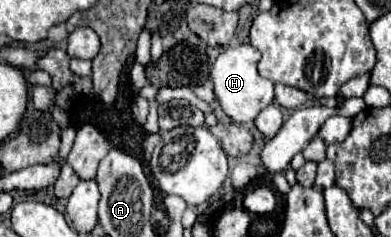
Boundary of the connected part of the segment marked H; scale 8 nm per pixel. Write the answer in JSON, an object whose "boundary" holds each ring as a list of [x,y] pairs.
{"boundary":[[[236,45],[220,51],[218,59],[210,69],[210,81],[214,83],[214,95],[224,113],[236,123],[254,121],[256,115],[274,101],[274,83],[260,77],[256,63],[260,61],[260,51],[252,45]]]}

